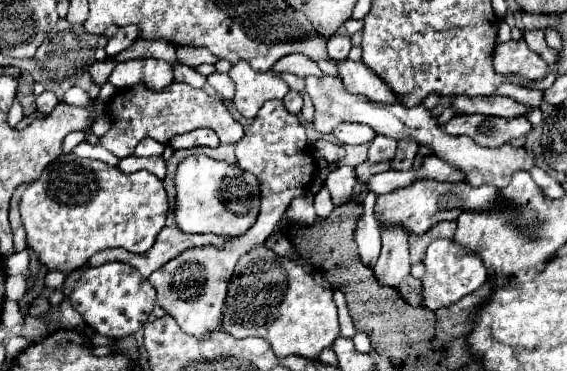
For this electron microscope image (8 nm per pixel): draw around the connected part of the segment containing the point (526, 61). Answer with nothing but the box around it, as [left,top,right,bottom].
[494,38,548,78]

